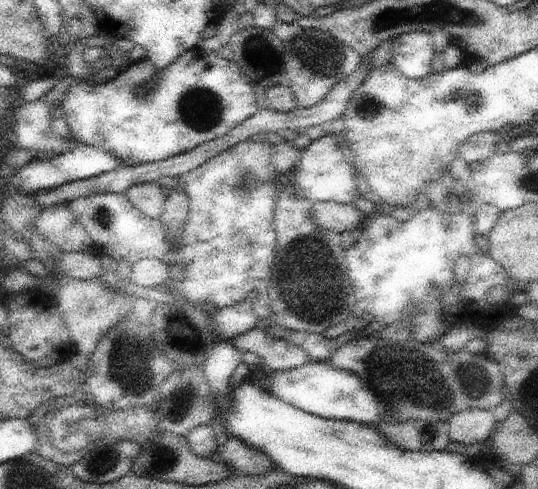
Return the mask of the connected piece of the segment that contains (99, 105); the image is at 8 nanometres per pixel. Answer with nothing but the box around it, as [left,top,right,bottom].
[61,47,259,166]

